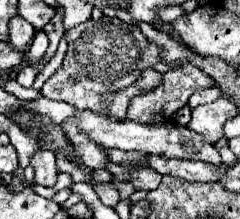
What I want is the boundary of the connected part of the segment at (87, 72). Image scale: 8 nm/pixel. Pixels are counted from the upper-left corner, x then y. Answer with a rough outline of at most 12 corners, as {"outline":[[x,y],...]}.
{"outline":[[102,16],[66,30],[42,94],[108,114],[104,92],[160,62],[134,24]]}

